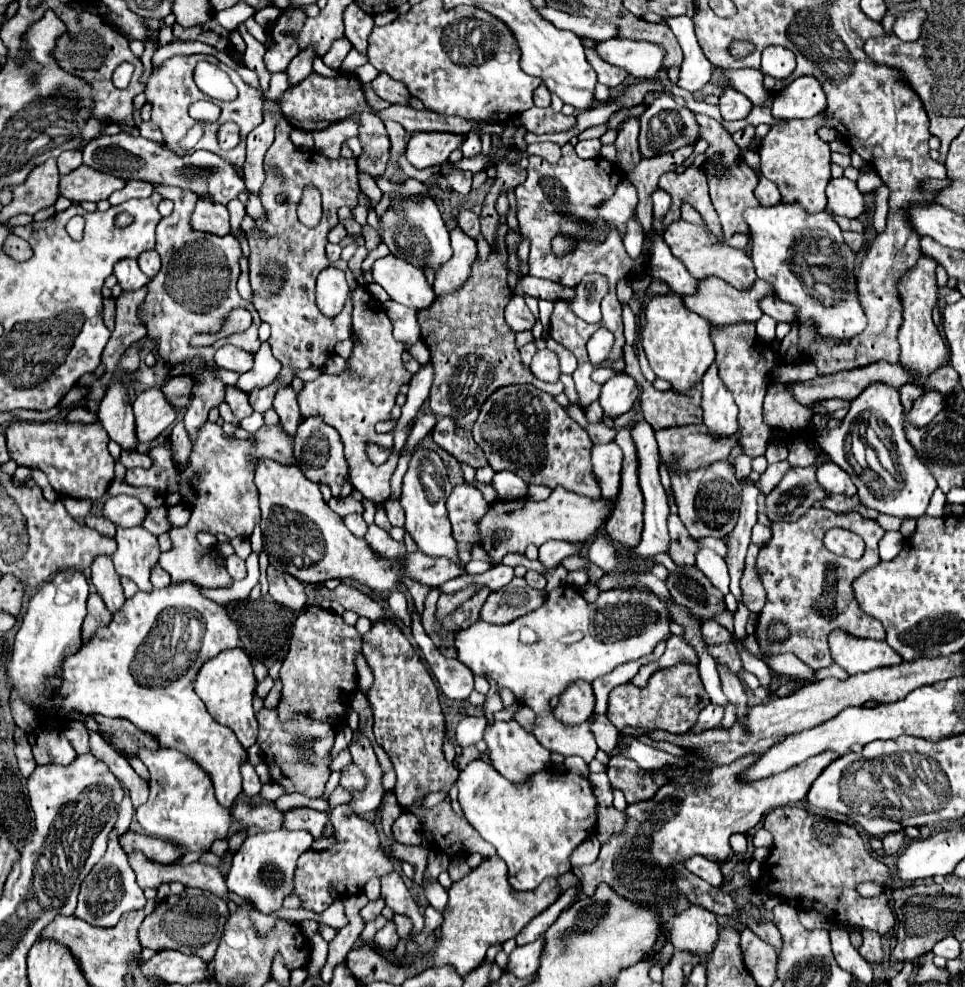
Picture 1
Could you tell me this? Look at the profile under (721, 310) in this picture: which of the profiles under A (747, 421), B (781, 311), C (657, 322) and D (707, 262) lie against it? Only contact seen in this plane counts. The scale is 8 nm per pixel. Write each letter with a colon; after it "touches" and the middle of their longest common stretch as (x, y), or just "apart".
A: touches (733, 324)
B: touches (760, 299)
C: touches (694, 311)
D: touches (727, 282)

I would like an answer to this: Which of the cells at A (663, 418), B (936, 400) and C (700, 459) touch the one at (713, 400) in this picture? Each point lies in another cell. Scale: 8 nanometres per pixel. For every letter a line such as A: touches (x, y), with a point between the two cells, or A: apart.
A: touches (700, 403)
B: apart
C: touches (715, 435)

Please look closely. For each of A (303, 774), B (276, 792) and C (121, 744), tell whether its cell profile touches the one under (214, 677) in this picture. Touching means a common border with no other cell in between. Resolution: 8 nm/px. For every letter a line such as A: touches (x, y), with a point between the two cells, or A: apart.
A: touches (257, 726)
B: apart
C: apart

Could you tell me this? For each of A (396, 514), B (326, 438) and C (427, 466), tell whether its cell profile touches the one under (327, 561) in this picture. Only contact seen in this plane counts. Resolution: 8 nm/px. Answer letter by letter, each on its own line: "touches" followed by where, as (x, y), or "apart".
A: apart
B: touches (304, 474)
C: touches (438, 557)

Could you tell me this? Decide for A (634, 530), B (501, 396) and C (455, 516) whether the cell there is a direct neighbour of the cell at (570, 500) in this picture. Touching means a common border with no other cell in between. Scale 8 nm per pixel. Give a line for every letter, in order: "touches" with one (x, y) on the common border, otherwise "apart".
A: touches (608, 514)
B: touches (576, 493)
C: touches (478, 524)

